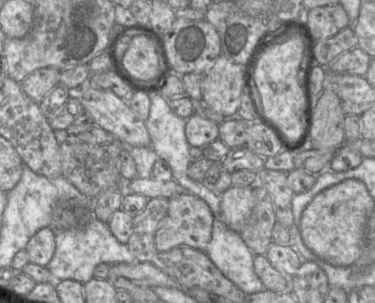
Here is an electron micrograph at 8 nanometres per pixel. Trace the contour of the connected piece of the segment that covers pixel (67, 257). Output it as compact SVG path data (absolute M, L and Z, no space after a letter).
M95 218L80 229L56 231L55 252L46 266L52 281L74 280L82 285L93 278L99 264L133 263L137 261L126 244L120 243L109 229L108 223Z

